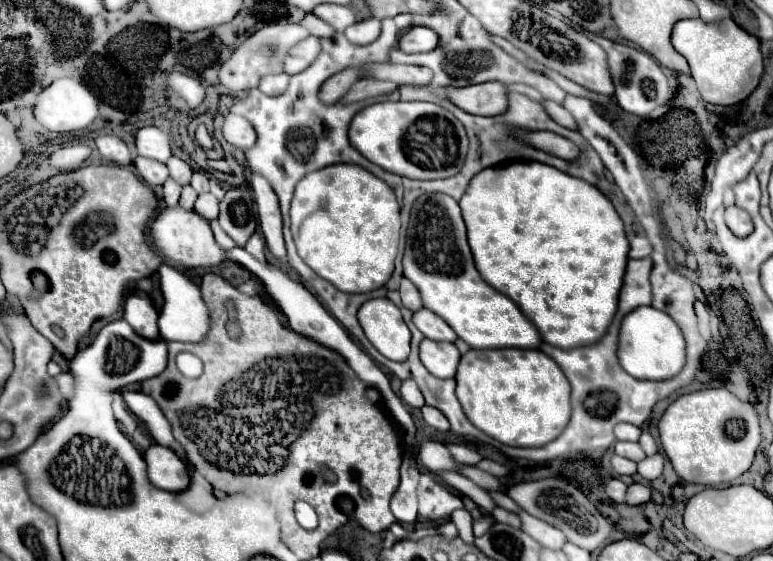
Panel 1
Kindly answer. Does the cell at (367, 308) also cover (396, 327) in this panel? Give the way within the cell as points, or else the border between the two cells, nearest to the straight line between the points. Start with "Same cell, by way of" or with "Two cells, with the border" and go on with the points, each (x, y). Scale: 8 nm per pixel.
Same cell, by way of (380, 313)

